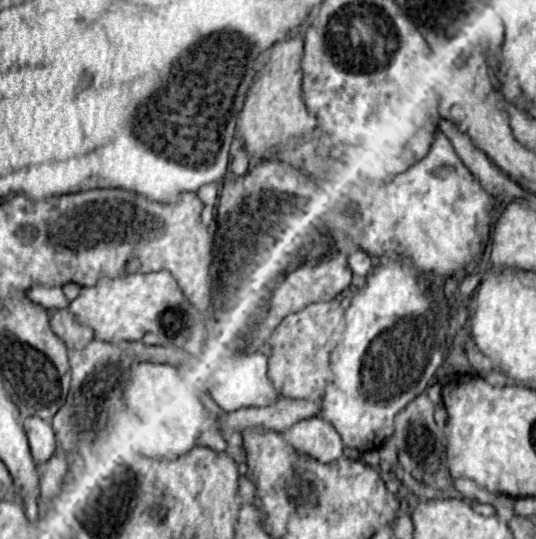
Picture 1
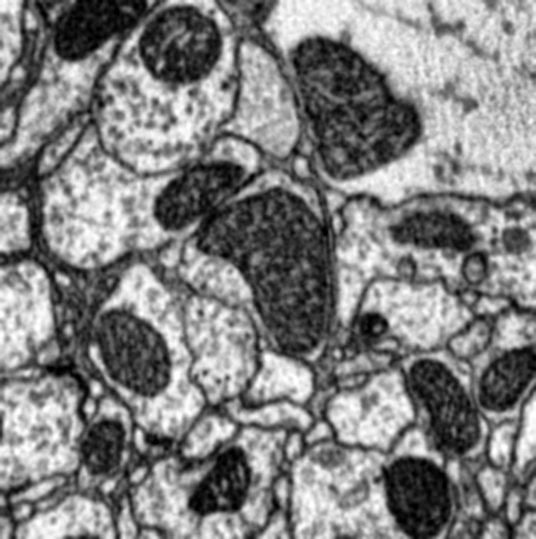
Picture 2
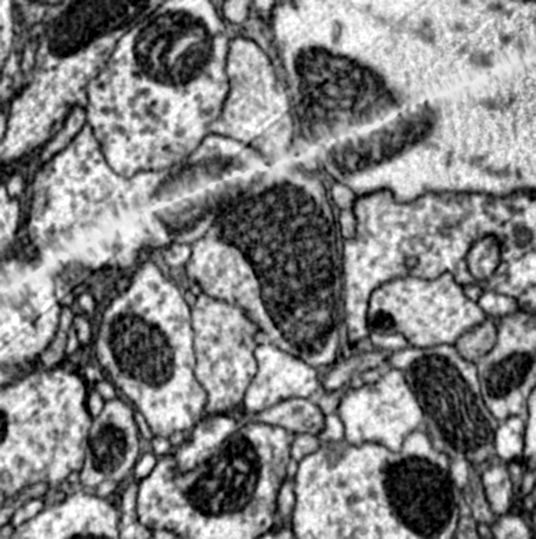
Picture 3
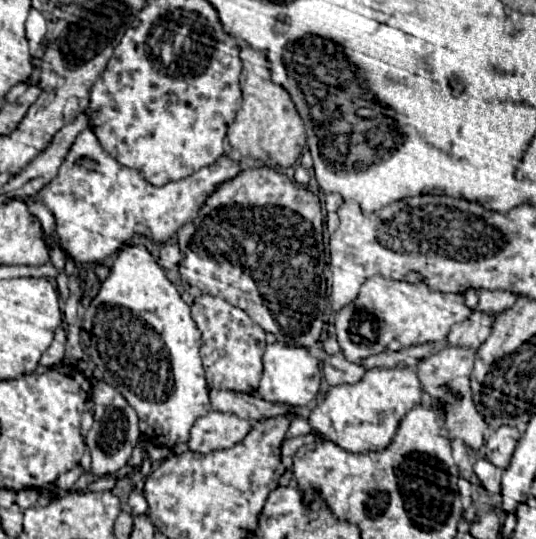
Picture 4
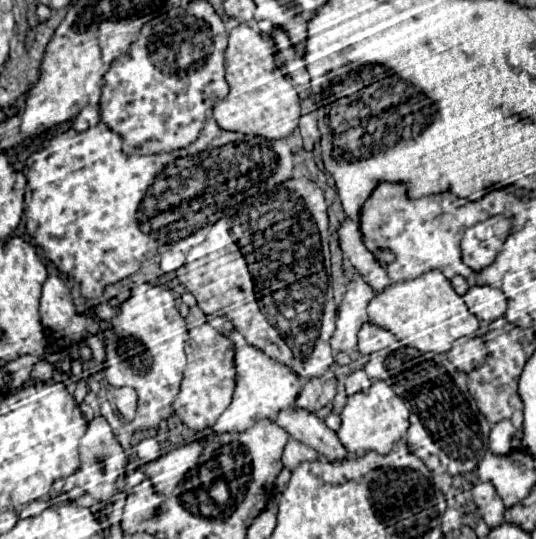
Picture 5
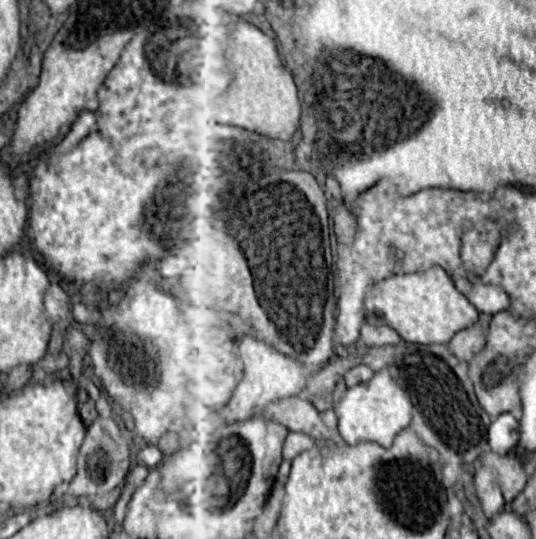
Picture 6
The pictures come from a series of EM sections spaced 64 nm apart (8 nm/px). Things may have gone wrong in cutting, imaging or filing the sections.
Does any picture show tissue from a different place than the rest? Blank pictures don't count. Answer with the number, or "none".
none

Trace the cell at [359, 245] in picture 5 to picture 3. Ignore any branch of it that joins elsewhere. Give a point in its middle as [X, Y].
[348, 222]

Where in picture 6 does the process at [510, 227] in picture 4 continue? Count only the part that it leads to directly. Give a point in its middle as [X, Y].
[529, 266]

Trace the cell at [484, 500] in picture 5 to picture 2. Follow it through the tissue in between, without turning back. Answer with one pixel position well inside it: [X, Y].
[493, 482]

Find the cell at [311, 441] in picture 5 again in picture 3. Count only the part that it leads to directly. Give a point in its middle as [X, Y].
[302, 417]

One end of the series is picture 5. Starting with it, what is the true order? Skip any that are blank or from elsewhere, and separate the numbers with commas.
5, 6, 3, 2, 1, 4

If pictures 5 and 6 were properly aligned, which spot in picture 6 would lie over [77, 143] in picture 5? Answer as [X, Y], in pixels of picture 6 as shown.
[77, 150]

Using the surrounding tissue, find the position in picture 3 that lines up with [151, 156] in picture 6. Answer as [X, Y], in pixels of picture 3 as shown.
[144, 152]

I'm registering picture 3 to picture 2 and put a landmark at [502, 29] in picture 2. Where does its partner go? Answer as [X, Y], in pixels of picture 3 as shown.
[495, 33]

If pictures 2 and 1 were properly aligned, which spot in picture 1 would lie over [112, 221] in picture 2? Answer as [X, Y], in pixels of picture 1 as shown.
[417, 228]

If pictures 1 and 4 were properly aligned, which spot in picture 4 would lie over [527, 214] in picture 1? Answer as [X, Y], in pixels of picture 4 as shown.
[2, 207]

